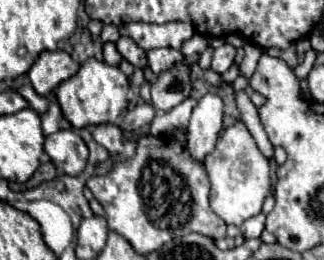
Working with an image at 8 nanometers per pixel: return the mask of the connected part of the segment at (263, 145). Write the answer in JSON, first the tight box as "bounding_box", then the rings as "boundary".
{"bounding_box":[233,76,273,158],"boundary":[[[237,76],[235,82],[233,82],[233,90],[235,90],[235,100],[237,100],[237,106],[239,106],[239,112],[241,112],[241,120],[245,122],[245,126],[249,128],[249,132],[253,134],[259,150],[271,158],[273,156],[273,146],[259,122],[259,114],[257,114],[257,108],[253,106],[253,102],[249,100],[249,94],[245,92],[245,88],[249,88],[249,80],[243,78],[243,76]]]}

